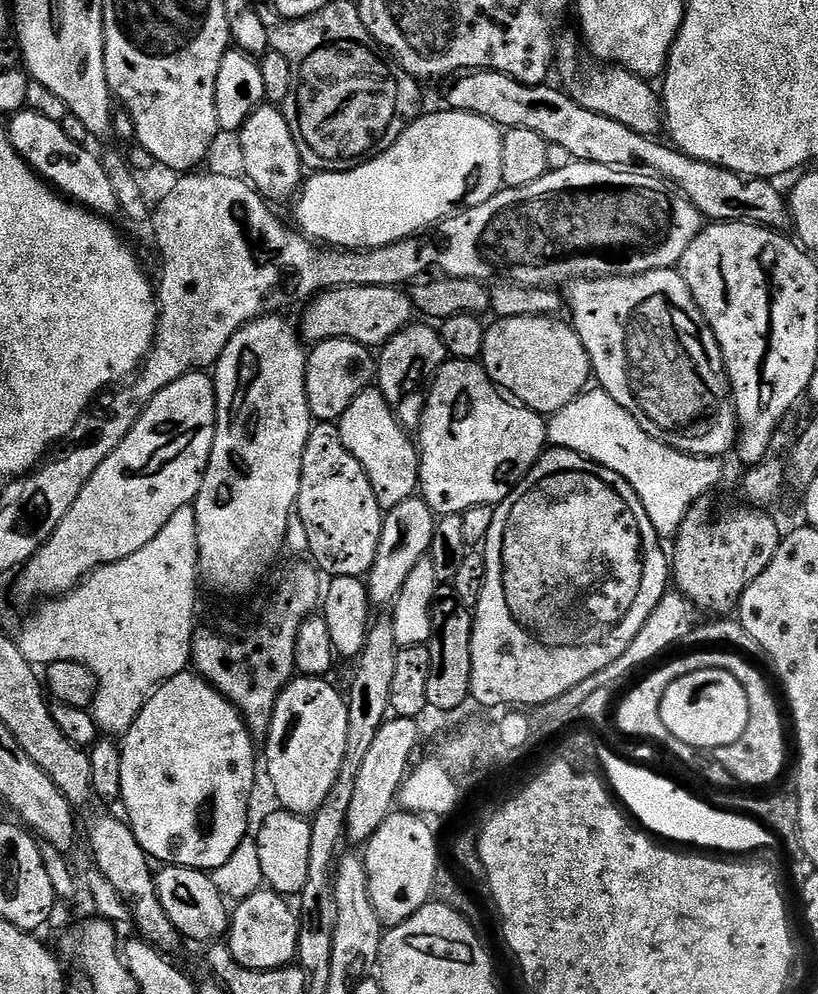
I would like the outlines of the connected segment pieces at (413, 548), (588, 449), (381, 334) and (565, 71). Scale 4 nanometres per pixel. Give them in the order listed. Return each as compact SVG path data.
M419 495L411 496L408 500L398 502L398 506L387 509L382 538L378 542L378 554L366 577L368 599L373 605L388 606L395 601L396 595L402 590L402 582L406 582L406 574L410 574L410 570L414 570L414 566L418 566L418 562L429 555L434 529L434 513Z
M596 386L591 390L585 390L574 398L562 410L551 413L547 417L548 444L553 448L565 448L574 454L578 454L584 460L596 464L599 468L614 470L638 494L654 530L661 538L675 537L689 509L697 501L707 497L708 491L719 482L724 476L724 460L714 456L692 456L688 452L680 452L676 448L666 446L660 440L656 440L649 434L647 428L643 428L640 423L632 417L610 394L606 394L604 389Z
M399 287L334 288L319 293L309 304L312 305L305 310L304 321L298 324L298 332L305 341L311 342L353 340L369 350L376 350L414 320L412 297Z
M573 36L559 37L554 61L558 72L564 75L563 87L568 95L586 110L597 112L606 118L614 118L614 122L622 122L622 126L643 136L655 137L656 131L661 131L662 128L661 93L657 89L655 92L645 77L635 76L625 68L609 66L603 62L591 62L592 64L584 64L580 68L579 62L576 61L577 37Z

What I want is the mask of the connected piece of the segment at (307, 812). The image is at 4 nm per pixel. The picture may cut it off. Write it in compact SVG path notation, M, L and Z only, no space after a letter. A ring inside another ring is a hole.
M297 675L282 690L272 711L272 723L267 725L268 745L264 756L268 759L268 780L272 783L272 792L281 809L294 816L311 817L326 802L330 786L342 770L346 758L346 734L348 733L348 705L345 697L327 679L319 676Z

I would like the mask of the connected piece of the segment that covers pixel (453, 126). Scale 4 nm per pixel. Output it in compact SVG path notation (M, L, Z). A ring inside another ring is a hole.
M443 111L417 116L398 138L398 142L390 146L390 150L349 172L317 172L309 175L303 181L295 201L295 227L313 241L337 250L381 248L423 233L465 208L489 201L503 187L501 129L478 114Z

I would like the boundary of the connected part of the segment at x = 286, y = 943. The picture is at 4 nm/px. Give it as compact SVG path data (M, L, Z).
M259 890L231 909L226 943L239 967L252 968L255 972L268 972L272 968L291 965L297 959L300 921L293 905L291 908L288 904L291 903L279 892Z

